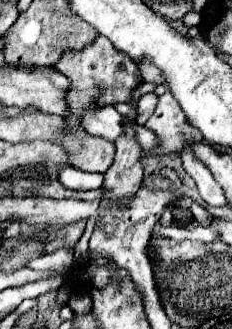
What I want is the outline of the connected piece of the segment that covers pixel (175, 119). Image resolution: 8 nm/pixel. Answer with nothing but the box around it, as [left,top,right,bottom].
[145,91,203,151]

